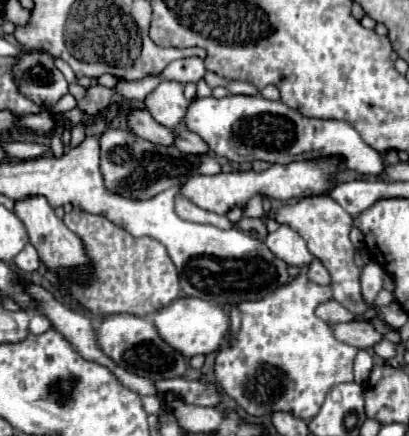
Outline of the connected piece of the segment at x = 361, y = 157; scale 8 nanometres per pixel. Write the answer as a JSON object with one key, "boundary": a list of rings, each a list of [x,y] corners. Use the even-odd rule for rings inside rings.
{"boundary":[[[262,95],[194,99],[188,107],[184,123],[190,131],[200,135],[218,157],[226,157],[236,163],[262,159],[286,165],[292,161],[310,161],[312,157],[344,157],[344,169],[376,177],[384,173],[384,153],[364,143],[360,133],[356,133],[356,129],[352,129],[346,121],[310,119],[282,101],[268,101]]]}

